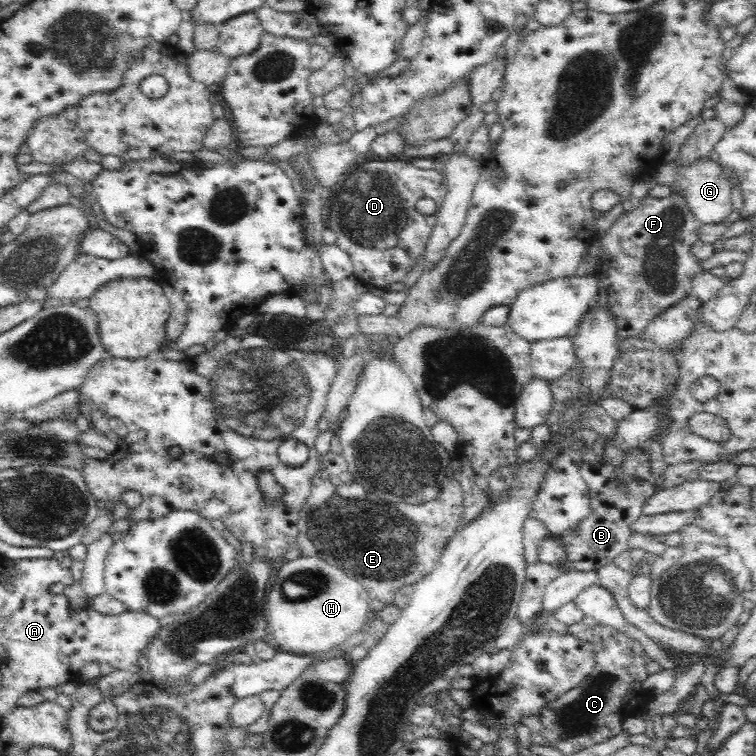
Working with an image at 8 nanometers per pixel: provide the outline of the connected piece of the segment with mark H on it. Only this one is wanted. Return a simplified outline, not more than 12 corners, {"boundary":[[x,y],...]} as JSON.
{"boundary":[[313,556],[286,561],[268,640],[295,656],[361,632],[368,591]]}

